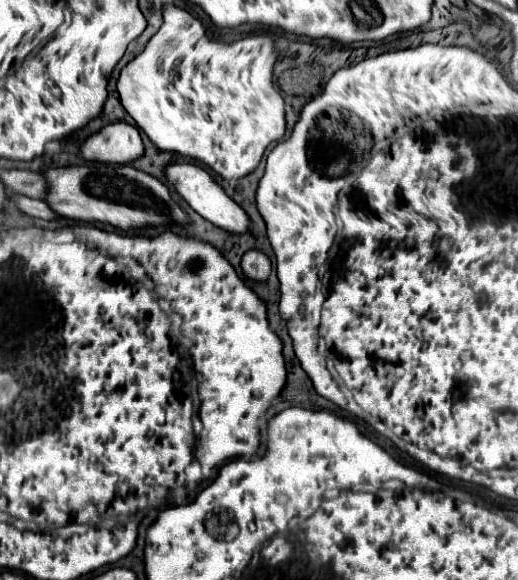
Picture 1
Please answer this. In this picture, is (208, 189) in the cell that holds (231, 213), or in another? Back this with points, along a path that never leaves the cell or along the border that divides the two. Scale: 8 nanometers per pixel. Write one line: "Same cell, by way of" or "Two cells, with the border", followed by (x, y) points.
Same cell, by way of (217, 203)

